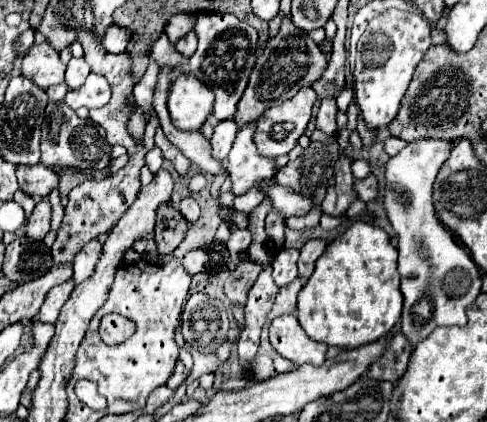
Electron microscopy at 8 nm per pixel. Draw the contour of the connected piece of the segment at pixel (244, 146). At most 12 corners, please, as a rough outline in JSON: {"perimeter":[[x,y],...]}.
{"perimeter":[[255,122],[245,124],[227,156],[233,194],[277,172],[253,142]]}

